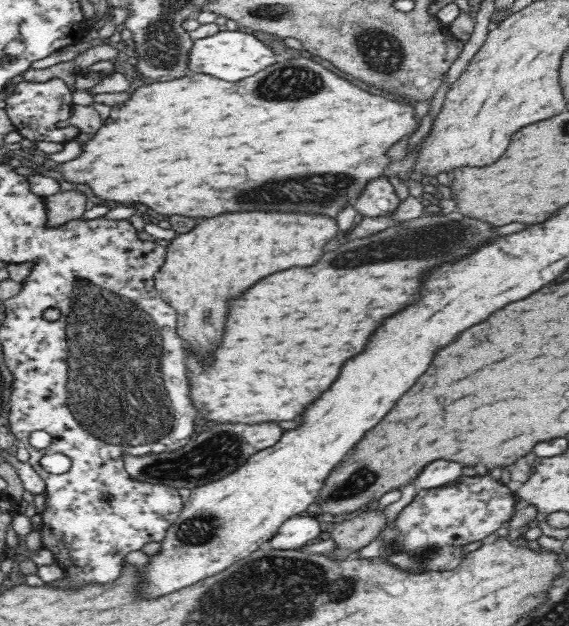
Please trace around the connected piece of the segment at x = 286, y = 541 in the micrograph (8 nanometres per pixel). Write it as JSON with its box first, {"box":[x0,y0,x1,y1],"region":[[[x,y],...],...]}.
{"box":[269,516,323,550],"region":[[[315,516],[291,517],[278,528],[275,536],[269,539],[269,544],[273,550],[299,550],[305,544],[317,540],[322,523],[323,521],[315,518]]]}

